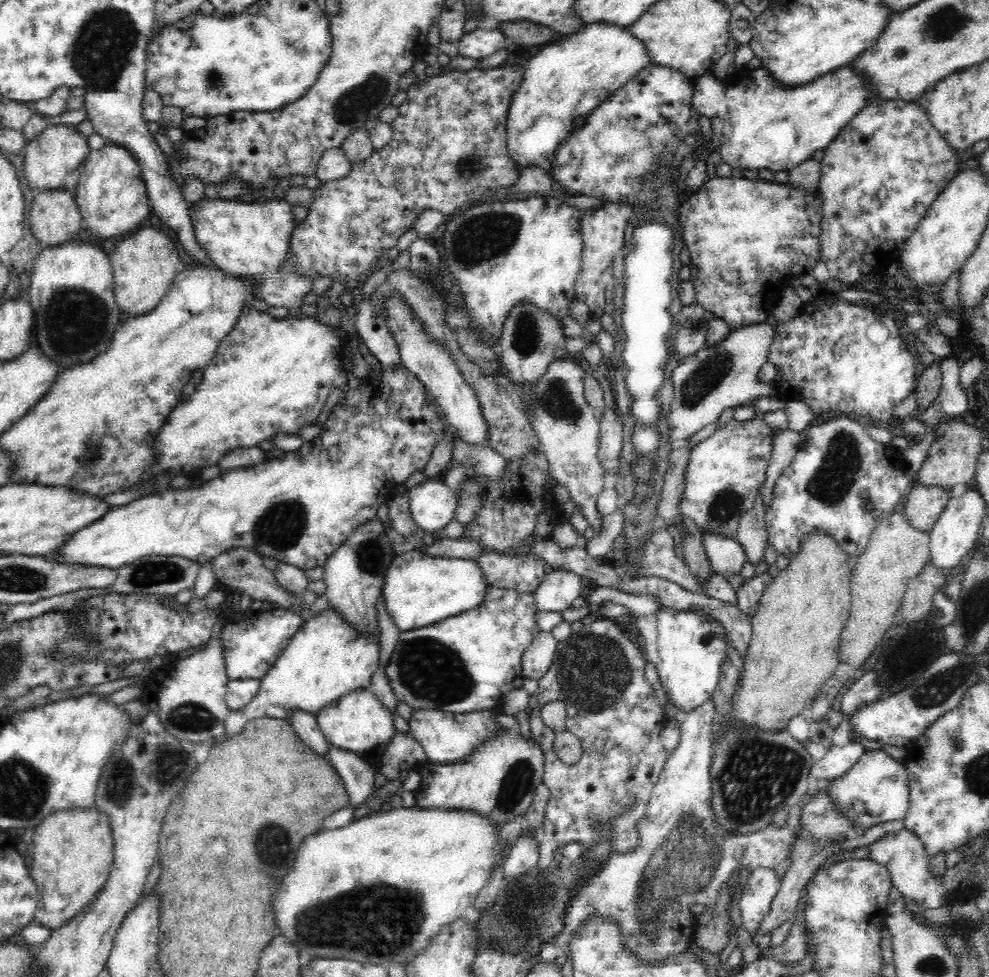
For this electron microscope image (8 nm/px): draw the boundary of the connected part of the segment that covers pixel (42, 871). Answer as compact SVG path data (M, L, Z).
M92 806L48 815L35 828L29 855L29 871L38 890L33 922L52 932L88 907L108 880L113 838L106 813Z

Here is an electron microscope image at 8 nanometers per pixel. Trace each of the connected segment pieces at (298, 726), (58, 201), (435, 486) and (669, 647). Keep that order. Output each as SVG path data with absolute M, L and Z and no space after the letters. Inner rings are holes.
M292 710L289 711L287 721L292 726L292 729L298 733L298 737L302 739L304 745L312 748L312 751L326 756L329 743L324 737L324 733L320 731L314 715L304 711Z
M74 190L38 193L30 210L30 231L42 250L74 240L80 232L80 209Z
M441 477L425 478L407 493L412 518L424 532L436 532L453 519L456 495Z
M664 606L656 622L658 662L655 666L665 698L682 713L690 713L710 699L720 680L721 666L727 658L727 634L719 620L694 610Z

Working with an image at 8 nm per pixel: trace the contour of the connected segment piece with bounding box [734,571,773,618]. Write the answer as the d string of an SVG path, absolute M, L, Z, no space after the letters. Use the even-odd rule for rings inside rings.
M768 571L755 573L742 581L742 584L734 589L736 591L736 607L745 612L750 618L756 614L759 607L759 600L764 589L770 586L773 581L772 575Z

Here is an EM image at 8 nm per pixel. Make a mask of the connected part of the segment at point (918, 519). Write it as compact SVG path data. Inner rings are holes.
M920 485L908 492L901 511L914 529L930 532L950 499L950 493L942 487Z

